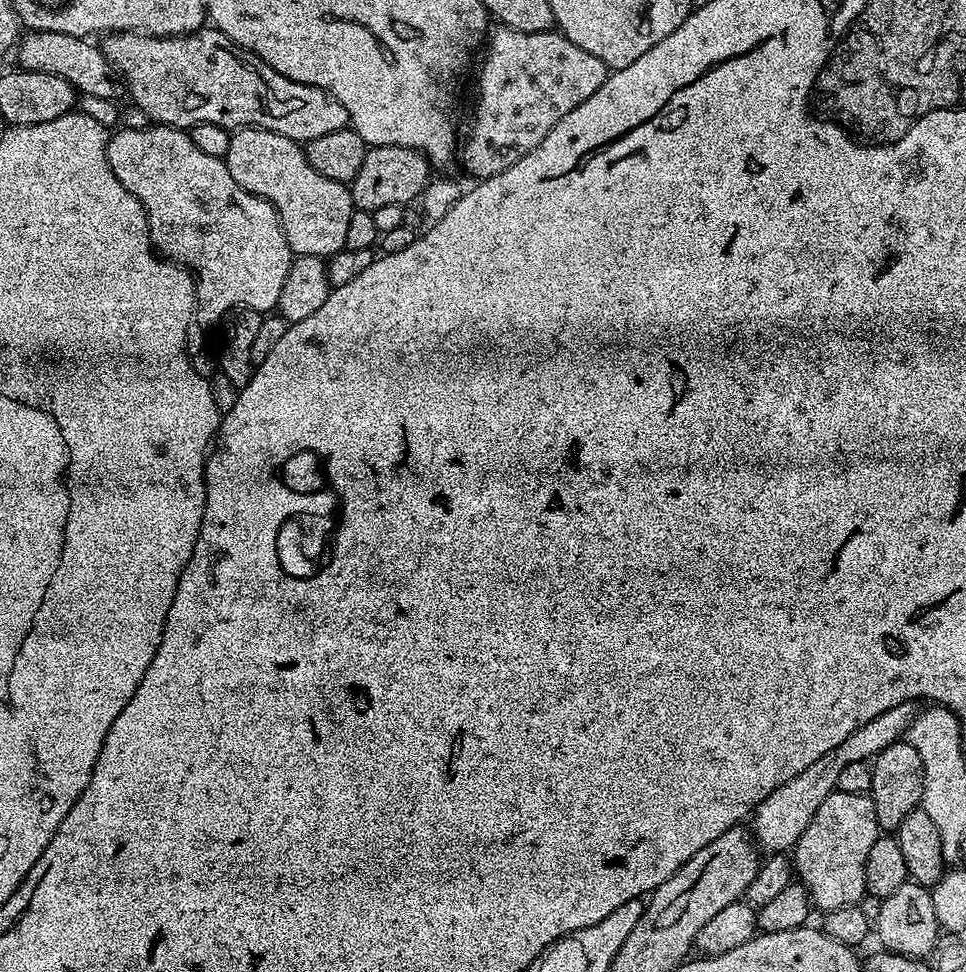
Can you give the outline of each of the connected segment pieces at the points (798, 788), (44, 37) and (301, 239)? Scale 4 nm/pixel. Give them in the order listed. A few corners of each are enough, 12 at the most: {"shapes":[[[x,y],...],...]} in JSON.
{"shapes":[[[917,705],[893,706],[842,746],[782,782],[751,813],[768,854],[795,849],[836,791],[838,774],[871,761],[911,726]],[[28,32],[25,72],[66,78],[80,96],[119,101],[124,79],[91,39]],[[232,132],[226,163],[296,256],[345,249],[349,185],[297,141]]]}

